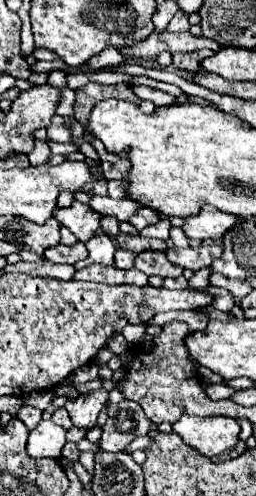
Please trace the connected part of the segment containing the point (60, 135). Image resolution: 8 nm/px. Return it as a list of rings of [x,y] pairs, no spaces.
[[[65,123],[61,127],[47,127],[47,137],[51,141],[61,141],[61,143],[73,143],[71,135],[71,123]]]

